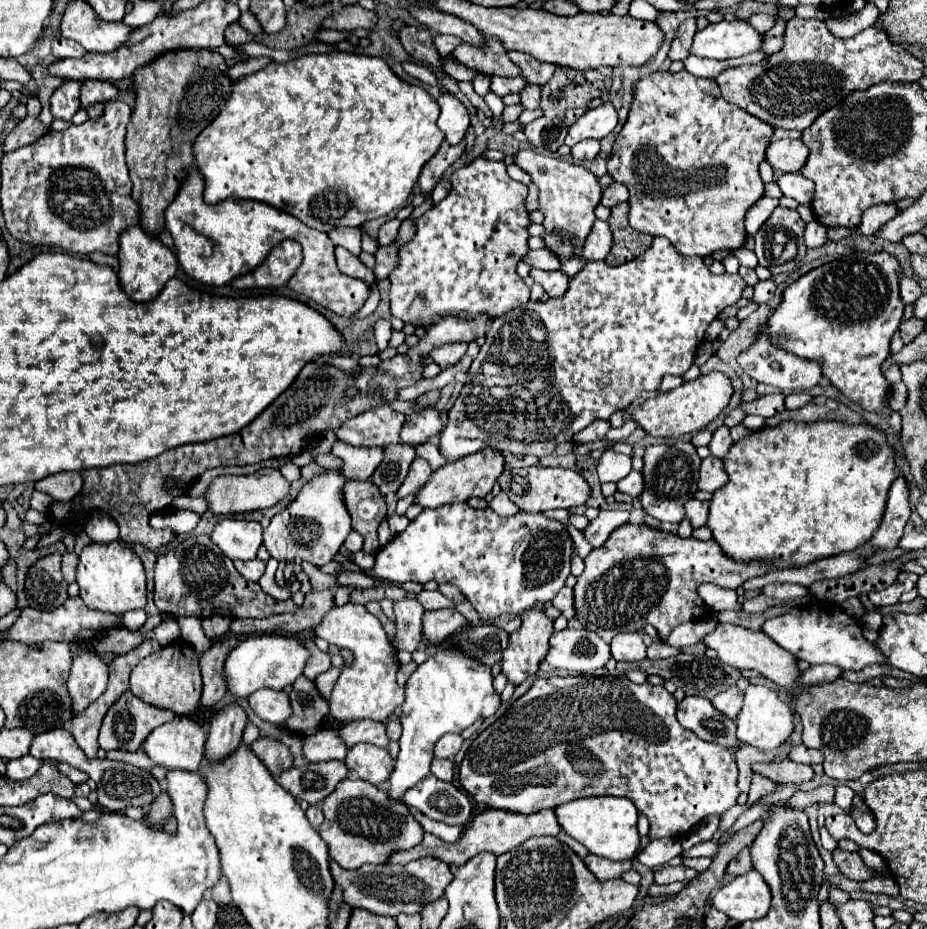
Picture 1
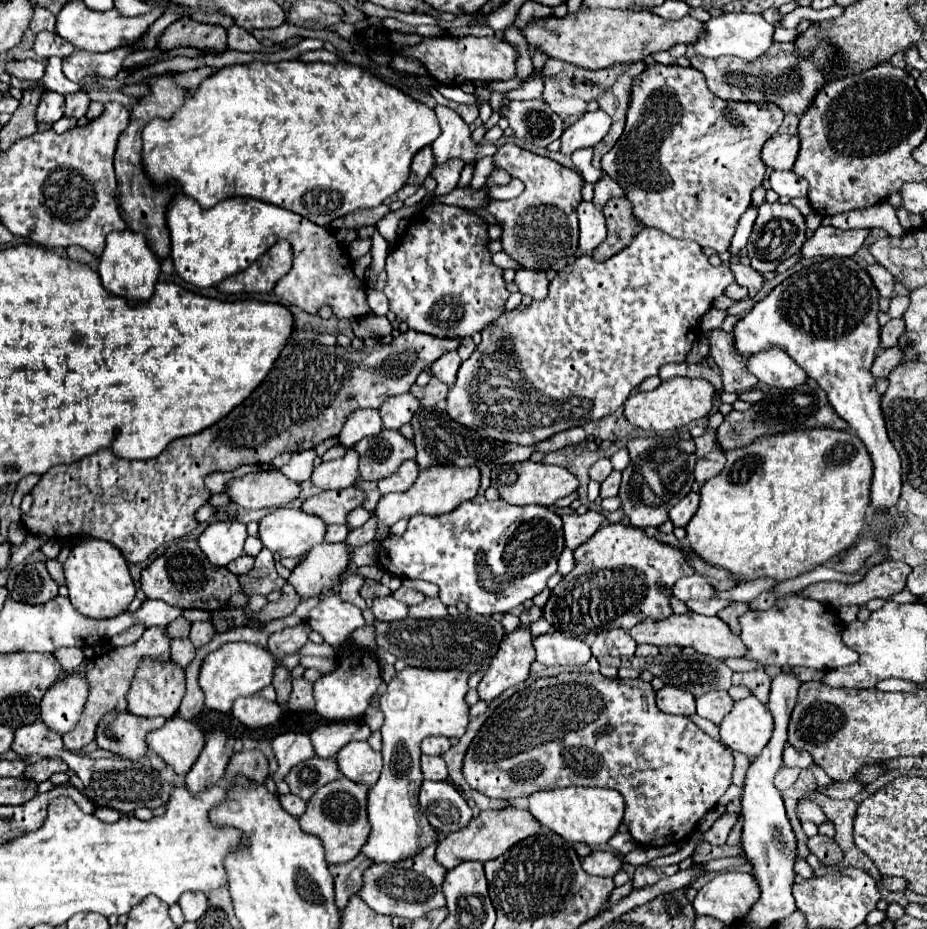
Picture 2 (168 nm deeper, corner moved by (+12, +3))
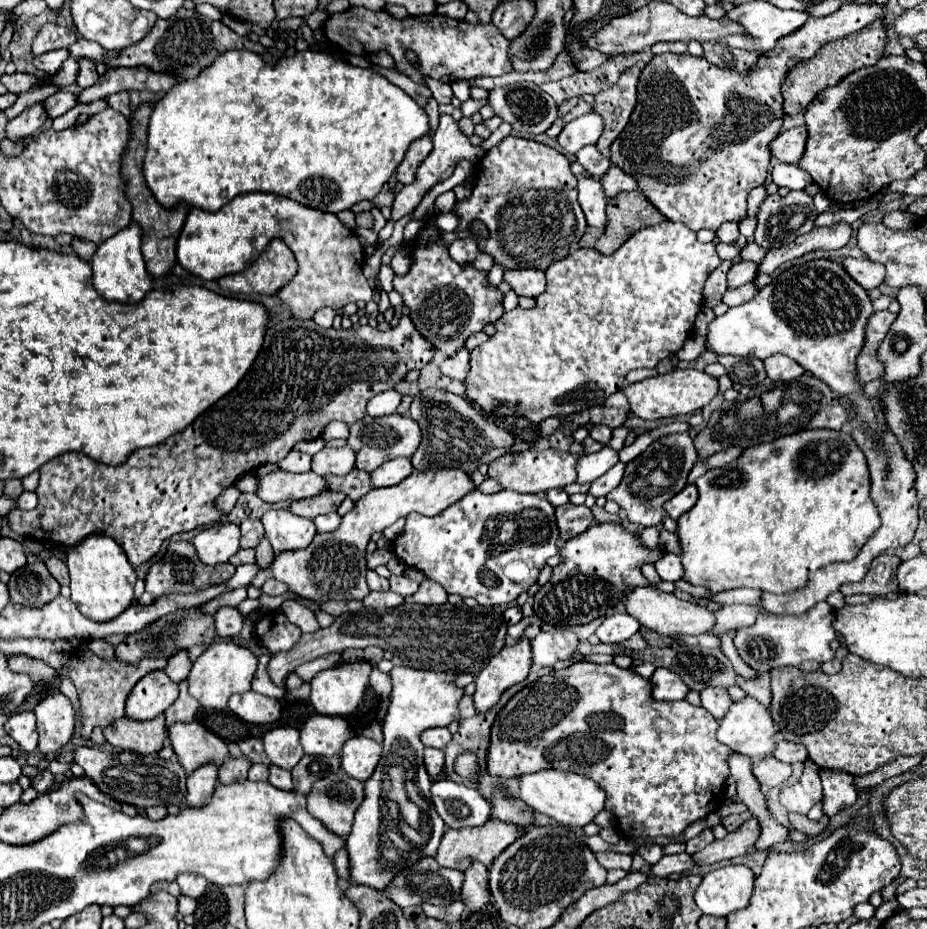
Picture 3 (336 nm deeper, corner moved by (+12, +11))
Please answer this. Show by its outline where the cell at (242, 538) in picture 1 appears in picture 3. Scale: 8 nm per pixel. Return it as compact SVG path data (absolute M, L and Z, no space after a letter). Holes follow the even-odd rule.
M219 522L205 530L201 530L193 538L193 546L201 558L201 562L215 566L227 562L239 550L239 526L233 522Z

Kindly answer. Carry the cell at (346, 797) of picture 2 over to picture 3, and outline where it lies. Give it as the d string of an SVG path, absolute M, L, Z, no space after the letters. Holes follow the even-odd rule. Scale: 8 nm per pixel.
M337 772L337 776L327 776L317 780L317 784L313 784L311 792L307 794L307 812L317 820L321 820L325 828L329 828L331 832L337 832L337 836L347 838L353 826L353 814L361 806L363 798L365 798L363 782L347 776L345 772Z

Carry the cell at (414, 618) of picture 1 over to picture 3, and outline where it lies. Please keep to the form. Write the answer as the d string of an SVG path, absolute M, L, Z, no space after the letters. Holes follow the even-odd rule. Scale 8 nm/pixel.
M369 592L363 598L363 606L367 608L395 608L403 604L403 596L395 594L395 592Z

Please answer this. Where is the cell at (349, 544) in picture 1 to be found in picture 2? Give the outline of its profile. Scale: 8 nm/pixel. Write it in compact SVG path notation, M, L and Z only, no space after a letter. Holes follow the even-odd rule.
M329 524L325 532L325 542L343 542L349 534L349 528L345 524Z

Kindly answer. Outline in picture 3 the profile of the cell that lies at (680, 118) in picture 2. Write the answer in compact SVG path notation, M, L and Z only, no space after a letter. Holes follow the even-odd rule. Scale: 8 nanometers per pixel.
M843 4L837 12L825 16L825 18L809 18L805 22L805 28L801 28L801 32L793 32L793 36L785 36L785 40L777 40L775 48L769 52L769 54L763 54L759 56L759 62L755 68L739 74L739 72L727 72L723 68L717 68L713 64L709 64L705 58L695 58L691 54L661 54L661 56L655 56L641 72L641 78L639 78L639 86L637 86L637 106L631 114L631 120L629 124L625 126L625 130L615 138L615 142L611 144L611 162L615 166L619 166L623 172L629 172L639 188L643 190L643 194L647 196L647 200L667 218L667 220L673 220L673 222L681 222L685 224L687 228L691 228L693 232L699 232L703 228L711 230L711 232L717 232L721 224L725 222L739 222L745 218L745 212L747 212L747 194L755 188L755 186L761 186L767 178L767 170L769 170L769 142L779 134L781 130L781 124L783 124L783 96L781 96L781 84L789 72L789 68L793 68L799 60L809 60L815 56L817 48L823 46L825 42L829 40L837 40L841 36L847 36L847 34L853 34L861 28L865 28L867 24L871 24L873 20L877 18L883 18L885 16L885 6L883 4L873 4L873 6L859 6L859 4Z

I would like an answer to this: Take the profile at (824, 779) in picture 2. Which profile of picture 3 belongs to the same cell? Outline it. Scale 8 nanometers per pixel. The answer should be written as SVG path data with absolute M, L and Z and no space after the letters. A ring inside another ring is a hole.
M821 770L823 784L823 814L835 816L845 810L845 802L841 798L859 798L859 792L853 788L853 776L841 770Z

